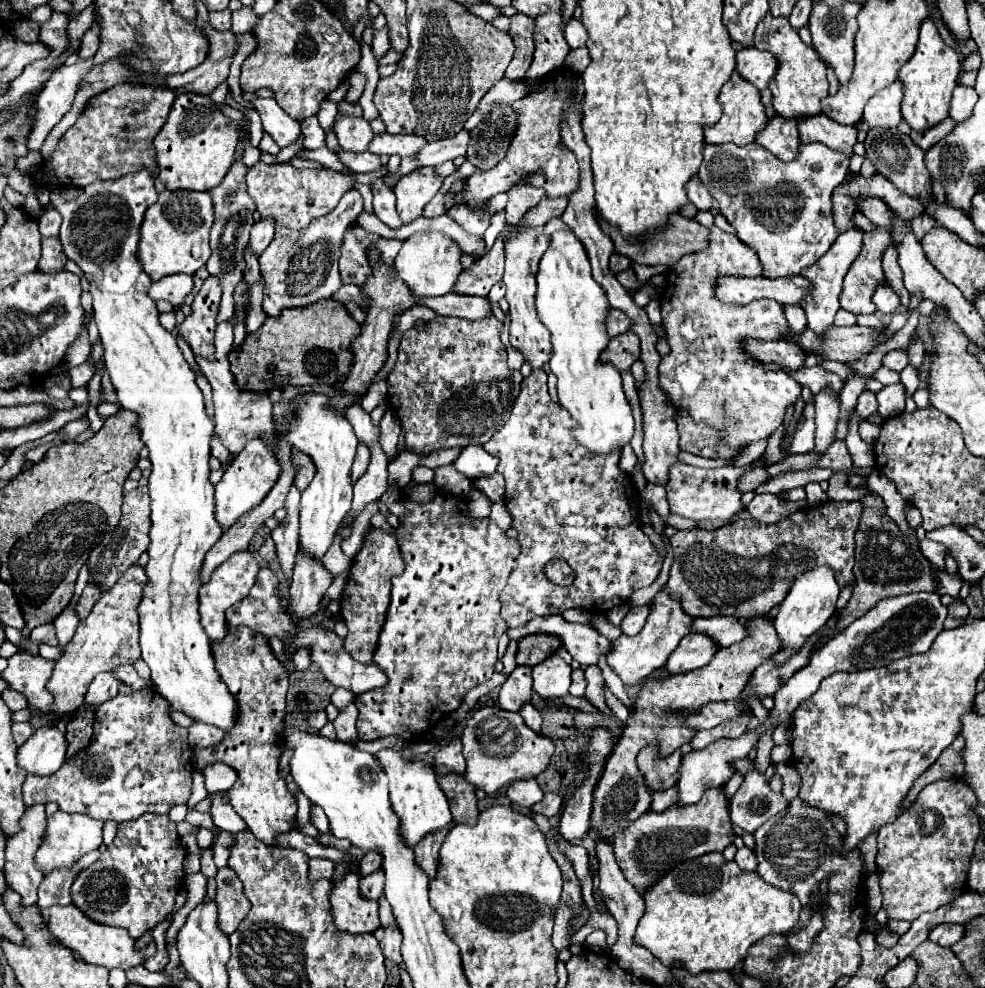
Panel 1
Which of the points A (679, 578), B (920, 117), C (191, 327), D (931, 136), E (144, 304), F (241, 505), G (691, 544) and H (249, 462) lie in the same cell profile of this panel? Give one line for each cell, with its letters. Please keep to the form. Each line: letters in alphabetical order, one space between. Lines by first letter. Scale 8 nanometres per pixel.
A G
B
C
D
E
F H

